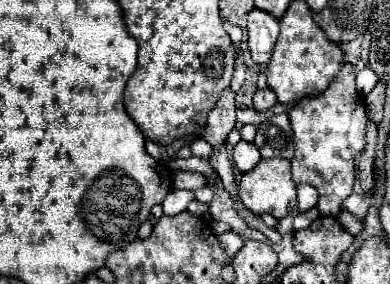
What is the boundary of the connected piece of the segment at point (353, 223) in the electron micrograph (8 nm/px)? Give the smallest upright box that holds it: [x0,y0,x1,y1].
[338,211,362,235]

